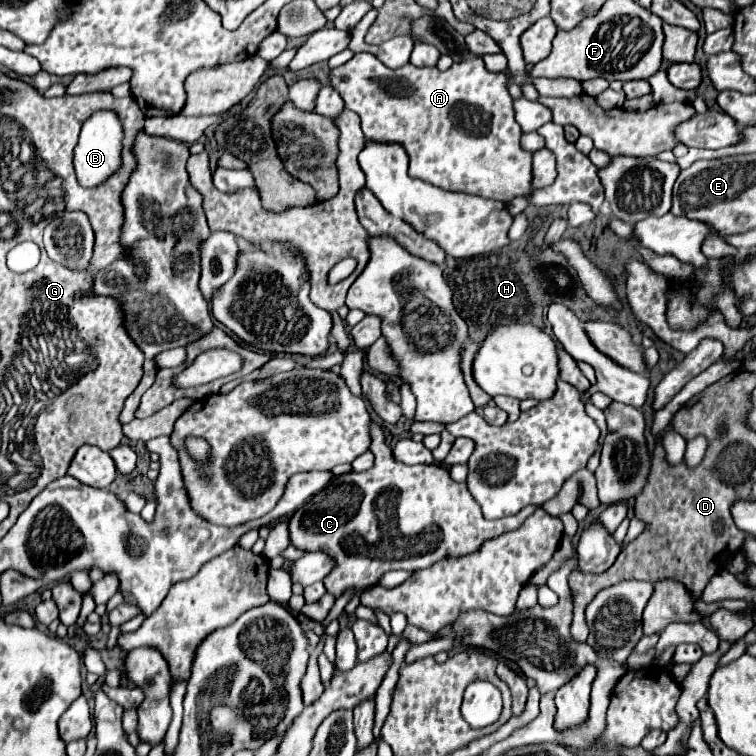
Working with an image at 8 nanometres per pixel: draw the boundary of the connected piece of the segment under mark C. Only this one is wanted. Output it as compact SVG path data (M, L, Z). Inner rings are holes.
M371 420L371 446L369 450L375 456L375 464L365 472L349 472L343 476L337 476L327 484L317 496L313 496L311 502L301 506L289 520L289 534L291 544L305 552L323 550L329 556L337 560L337 568L323 580L329 594L339 598L347 590L367 590L379 584L385 572L391 570L421 570L431 568L437 564L437 560L443 560L445 556L465 556L467 552L477 550L485 540L493 540L509 530L517 530L523 520L529 516L529 512L535 510L535 506L523 508L517 516L501 518L501 520L485 520L481 516L479 504L471 498L465 484L457 484L451 480L449 472L441 466L407 466L393 458L391 448L385 442L383 428Z

